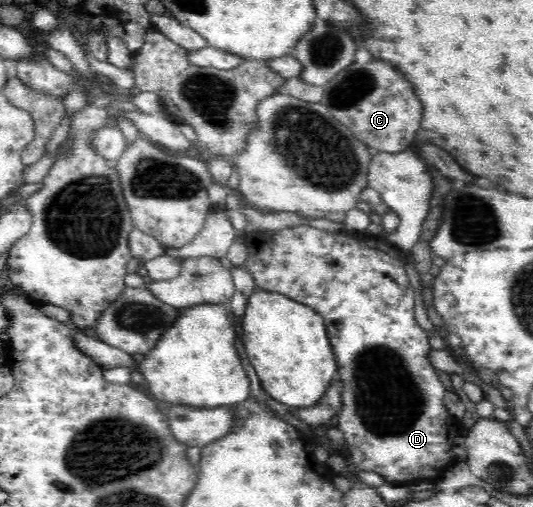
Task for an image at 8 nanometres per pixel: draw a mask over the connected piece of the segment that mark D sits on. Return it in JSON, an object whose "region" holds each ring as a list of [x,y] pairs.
{"region":[[[293,225],[281,230],[263,230],[257,236],[255,236],[255,231],[251,231],[251,234],[245,236],[245,240],[247,240],[249,251],[244,266],[251,273],[257,288],[287,295],[289,298],[295,299],[295,302],[303,303],[305,306],[312,308],[323,317],[329,336],[328,340],[330,340],[332,346],[332,354],[334,354],[336,360],[339,381],[342,382],[343,386],[340,394],[343,408],[337,415],[339,421],[337,428],[343,433],[347,442],[347,452],[349,452],[351,462],[357,468],[361,468],[361,471],[381,474],[387,484],[391,484],[391,482],[409,482],[409,484],[413,484],[413,482],[421,482],[421,480],[427,480],[427,478],[437,478],[439,480],[443,476],[443,470],[453,462],[453,457],[455,457],[453,445],[455,437],[462,427],[462,421],[449,414],[449,410],[445,406],[445,392],[447,392],[446,385],[448,382],[435,373],[435,367],[431,366],[427,357],[432,348],[427,333],[423,331],[423,328],[414,318],[415,294],[413,288],[409,285],[405,264],[393,254],[387,254],[383,250],[375,250],[373,246],[367,246],[367,244],[359,242],[357,236],[345,236],[345,231],[329,232],[310,225]]]}

